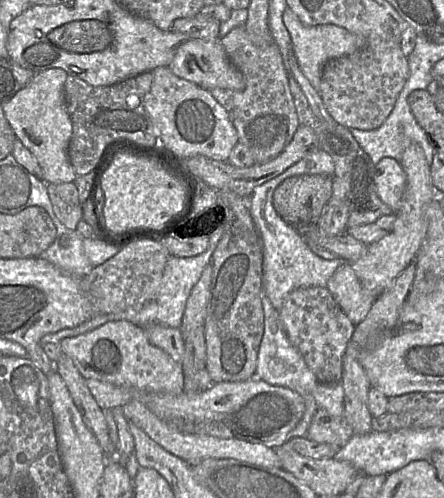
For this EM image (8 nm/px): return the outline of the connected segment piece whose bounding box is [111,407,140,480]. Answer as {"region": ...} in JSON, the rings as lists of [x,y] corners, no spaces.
{"region":[[[122,407],[113,408],[111,411],[117,425],[119,439],[115,459],[127,470],[134,480],[140,467],[137,462],[134,439],[129,431],[129,421],[125,417]]]}

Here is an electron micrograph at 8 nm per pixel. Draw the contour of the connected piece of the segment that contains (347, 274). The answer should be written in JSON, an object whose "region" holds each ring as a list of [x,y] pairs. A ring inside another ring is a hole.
{"region":[[[350,263],[334,273],[327,288],[354,325],[365,319],[376,300],[364,289]]]}

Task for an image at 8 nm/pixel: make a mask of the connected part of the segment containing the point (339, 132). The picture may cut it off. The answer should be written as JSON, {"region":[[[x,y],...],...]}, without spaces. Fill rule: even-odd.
{"region":[[[288,72],[288,79],[300,126],[309,126],[313,129],[316,135],[316,148],[329,154],[334,161],[335,172],[333,177],[339,177],[349,185],[348,203],[350,214],[347,221],[347,228],[370,224],[382,216],[393,214],[391,207],[385,204],[377,194],[374,182],[376,164],[372,162],[369,155],[362,149],[359,143],[354,140],[350,129],[339,123],[328,124],[319,121],[292,73]]]}

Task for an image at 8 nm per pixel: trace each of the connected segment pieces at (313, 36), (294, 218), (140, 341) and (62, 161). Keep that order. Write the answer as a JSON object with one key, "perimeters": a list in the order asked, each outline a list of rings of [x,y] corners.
{"perimeters":[[[[289,8],[283,14],[283,21],[291,36],[294,54],[300,69],[316,91],[320,88],[322,69],[329,60],[351,55],[366,45],[365,38],[336,25],[306,26]]],[[[299,175],[285,179],[275,190],[273,205],[295,229],[317,225],[333,194],[333,177]]],[[[109,321],[98,328],[60,342],[62,353],[69,356],[85,379],[95,379],[143,392],[181,394],[184,391],[182,364],[150,343],[145,327],[130,321]]],[[[61,68],[35,73],[23,89],[2,105],[5,118],[16,138],[34,155],[41,166],[46,184],[71,183],[77,177],[68,154],[72,123],[64,97],[67,77],[67,72]]]]}

